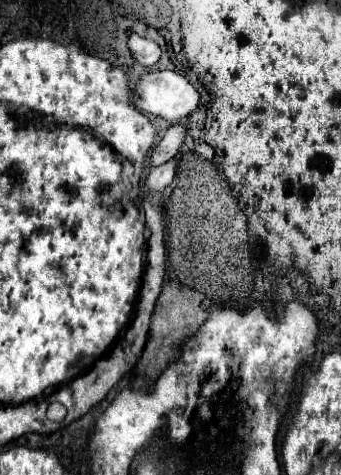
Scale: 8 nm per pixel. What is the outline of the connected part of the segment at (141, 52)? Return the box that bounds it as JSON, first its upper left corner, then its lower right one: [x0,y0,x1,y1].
[128,33,162,67]

